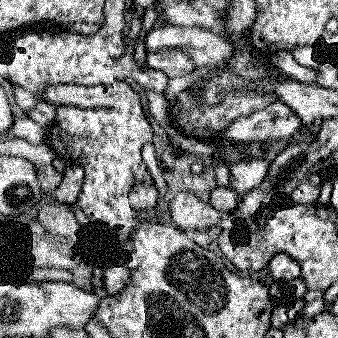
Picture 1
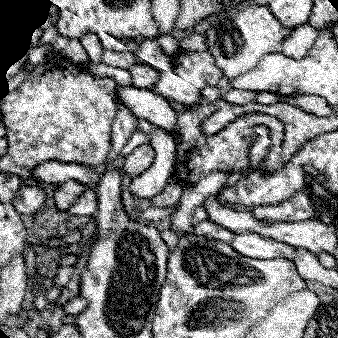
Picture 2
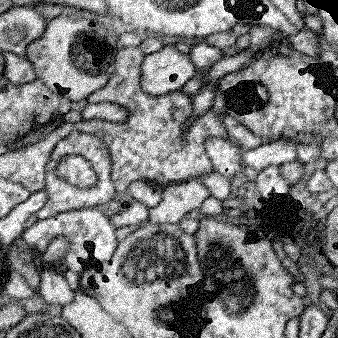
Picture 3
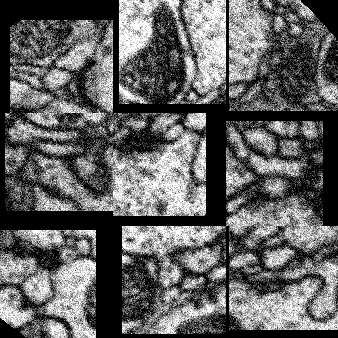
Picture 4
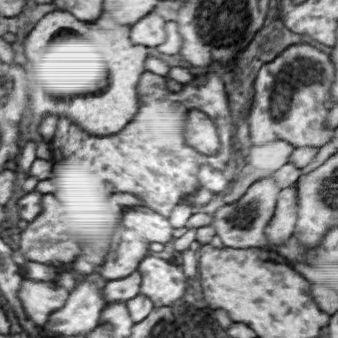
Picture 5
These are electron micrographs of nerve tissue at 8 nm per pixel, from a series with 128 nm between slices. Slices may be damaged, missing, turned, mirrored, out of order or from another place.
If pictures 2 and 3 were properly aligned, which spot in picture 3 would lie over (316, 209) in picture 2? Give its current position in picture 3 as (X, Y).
(37, 218)

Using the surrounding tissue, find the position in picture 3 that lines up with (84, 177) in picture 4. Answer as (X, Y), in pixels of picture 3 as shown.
(77, 163)

